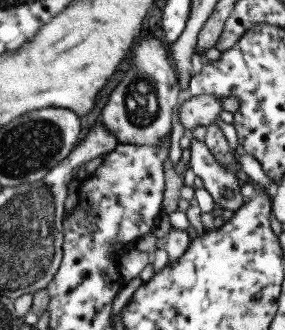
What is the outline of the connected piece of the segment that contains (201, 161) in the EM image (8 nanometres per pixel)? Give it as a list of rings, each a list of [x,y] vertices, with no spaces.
[[[192,138],[191,143],[189,168],[202,179],[204,188],[212,195],[214,202],[231,212],[242,207],[246,203],[240,192],[242,181],[218,164],[204,142]]]

